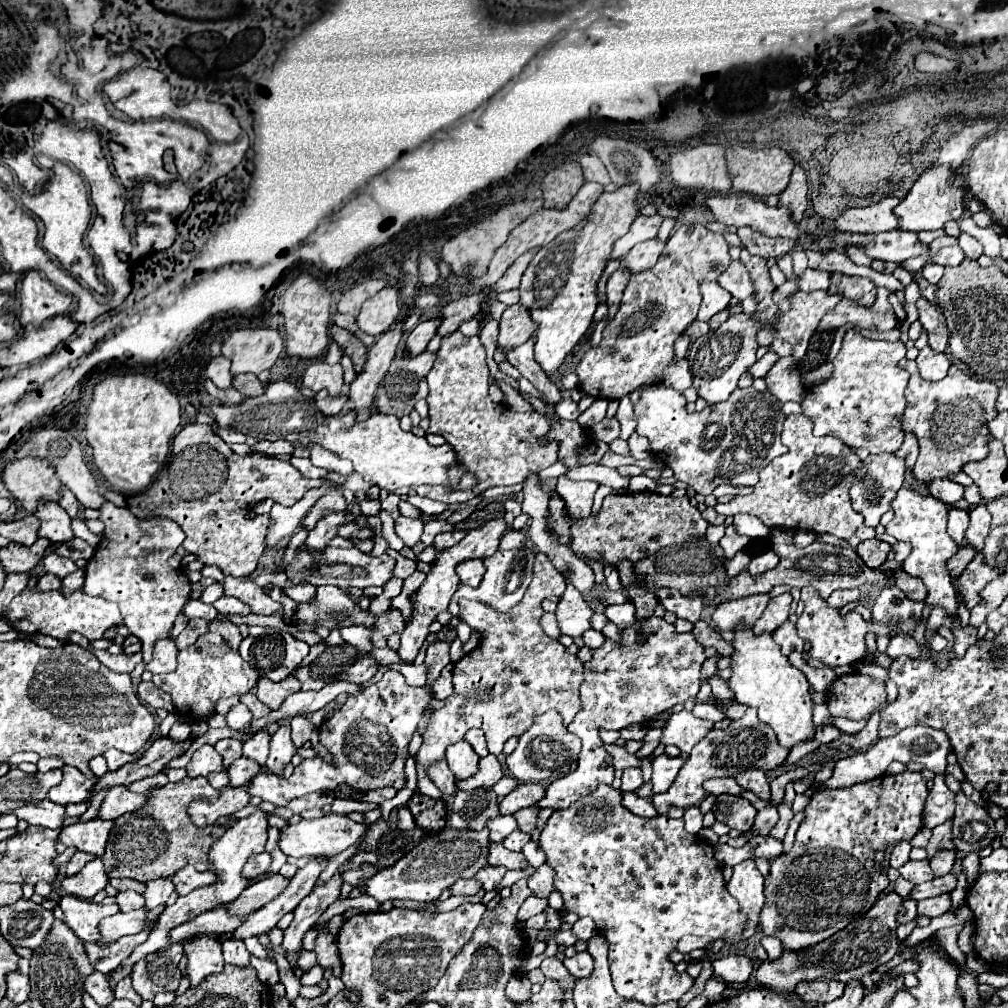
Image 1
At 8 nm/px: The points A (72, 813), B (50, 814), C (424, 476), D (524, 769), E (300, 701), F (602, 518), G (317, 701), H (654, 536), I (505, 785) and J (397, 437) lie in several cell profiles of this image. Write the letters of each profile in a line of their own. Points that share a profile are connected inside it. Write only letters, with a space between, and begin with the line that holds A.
A
B
C J
D
E G
F H
I

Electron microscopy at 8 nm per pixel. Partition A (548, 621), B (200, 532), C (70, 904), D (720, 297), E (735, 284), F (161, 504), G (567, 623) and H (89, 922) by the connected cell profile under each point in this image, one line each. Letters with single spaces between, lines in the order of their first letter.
A
B F
C H
D
E
G

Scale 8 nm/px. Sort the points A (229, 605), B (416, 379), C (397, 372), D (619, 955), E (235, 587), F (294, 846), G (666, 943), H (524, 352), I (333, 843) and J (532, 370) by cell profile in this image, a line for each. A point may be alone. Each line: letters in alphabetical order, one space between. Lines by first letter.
A
B C
D G
E
F I
H J

